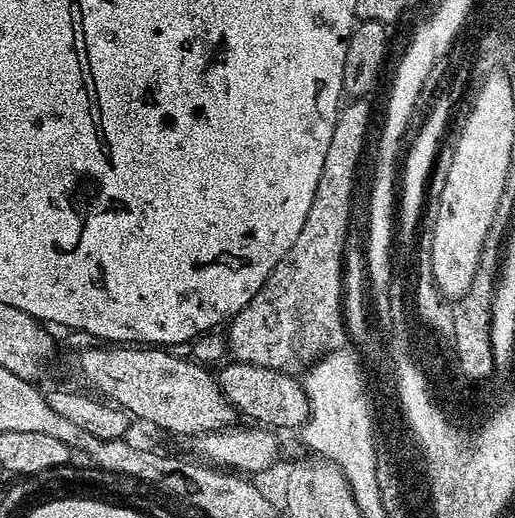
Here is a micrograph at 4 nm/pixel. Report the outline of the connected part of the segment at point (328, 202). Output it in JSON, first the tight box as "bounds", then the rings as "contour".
{"bounds":[225,97,370,373],"contour":[[[354,97],[349,102],[345,104],[344,113],[338,116],[337,128],[332,133],[332,141],[328,145],[328,157],[324,157],[324,169],[320,169],[320,181],[316,185],[316,197],[312,201],[312,209],[308,209],[308,217],[304,221],[304,229],[300,229],[300,237],[296,237],[292,249],[288,249],[288,253],[276,265],[276,269],[272,269],[272,273],[266,278],[264,285],[256,293],[256,297],[252,297],[252,301],[248,301],[248,305],[244,305],[244,309],[240,309],[240,313],[229,320],[228,328],[230,327],[230,331],[225,332],[226,346],[229,354],[239,363],[258,365],[264,369],[274,369],[287,373],[298,373],[298,370],[301,372],[303,369],[309,368],[315,361],[323,359],[330,351],[347,346],[348,336],[346,324],[343,322],[343,259],[346,246],[342,244],[342,232],[347,232],[348,228],[346,199],[350,199],[350,176],[354,176],[354,160],[363,157],[364,148],[366,147],[364,146],[366,143],[366,130],[370,127],[370,107],[366,104],[367,100],[362,97]]]}

